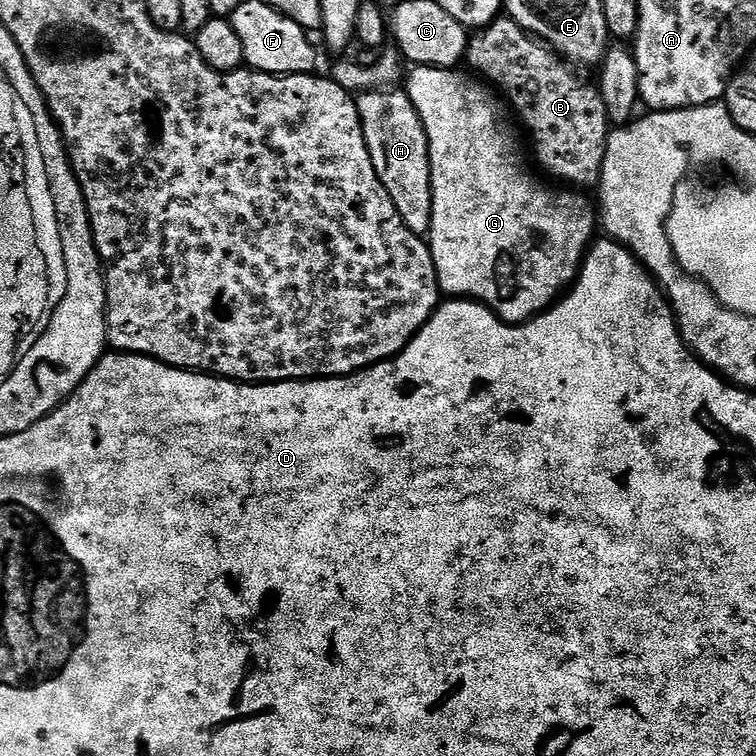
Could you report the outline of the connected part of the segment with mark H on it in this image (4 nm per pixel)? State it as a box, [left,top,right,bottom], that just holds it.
[356,90,432,237]

